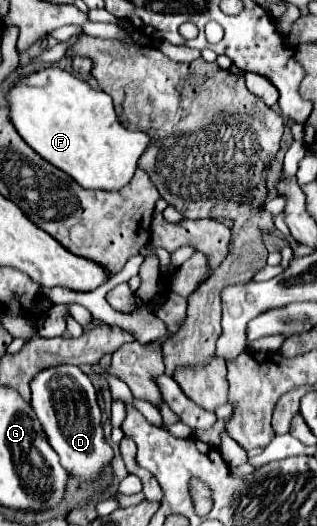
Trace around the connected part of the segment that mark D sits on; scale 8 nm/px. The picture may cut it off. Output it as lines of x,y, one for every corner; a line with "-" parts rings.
57,365
37,373
31,381
31,407
37,413
51,447
61,457
67,473
91,481
103,465
113,459
113,449
105,443
101,429
101,411
97,391
89,377
75,365

